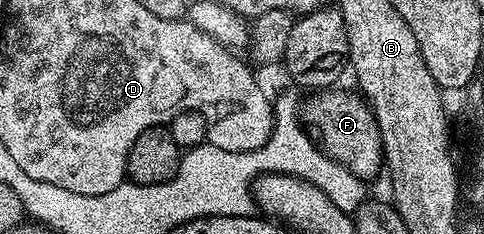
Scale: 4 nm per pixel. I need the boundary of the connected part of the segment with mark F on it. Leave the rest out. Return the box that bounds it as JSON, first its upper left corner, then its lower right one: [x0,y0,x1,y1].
[301,89,383,181]

